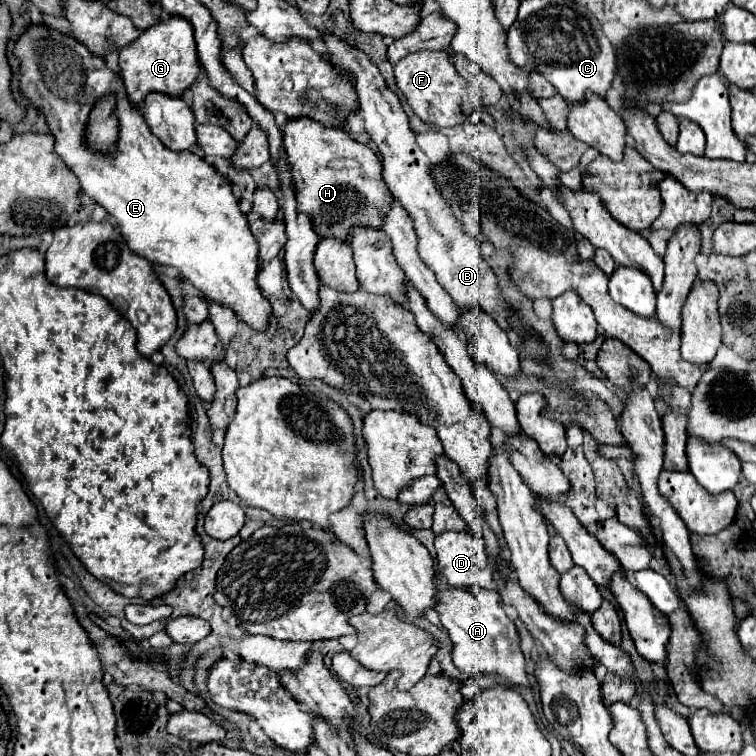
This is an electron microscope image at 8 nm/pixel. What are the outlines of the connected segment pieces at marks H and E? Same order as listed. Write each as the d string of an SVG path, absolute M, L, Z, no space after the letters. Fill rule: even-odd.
M308 117L288 119L284 123L282 137L284 137L282 143L288 153L292 177L296 181L298 205L300 205L300 209L304 209L304 213L312 213L314 229L320 237L340 237L340 239L348 241L348 237L344 237L344 233L348 233L348 229L352 229L352 225L360 225L360 221L368 221L368 225L376 225L376 229L380 229L380 217L376 217L376 205L380 205L380 197L384 197L384 189L388 189L388 187L384 185L384 179L380 175L382 165L368 145L362 145L362 143L350 139L350 135L344 133L342 129L326 127L322 123L310 121Z
M30 25L26 33L22 33L22 37L18 39L14 51L22 63L20 93L44 113L50 133L56 137L56 153L78 175L82 193L92 197L110 213L110 217L116 221L116 225L122 231L122 237L126 239L128 247L134 253L140 253L150 263L176 267L180 275L188 283L192 283L200 295L204 295L204 299L230 307L252 329L268 329L272 309L270 309L270 301L258 289L258 271L260 271L258 243L250 231L246 215L238 207L238 201L232 193L232 183L198 155L172 153L172 151L190 151L190 147L196 145L194 115L190 107L178 97L152 93L146 95L144 105L138 111L126 101L128 97L124 93L120 77L106 67L102 57L88 53L84 45L76 45L72 37L62 37L62 41L54 41L54 39L56 39L56 31L46 27L36 27L36 25ZM86 81L92 83L92 89L86 89ZM110 91L116 93L116 115L120 121L120 139L114 157L100 157L98 153L92 153L86 147L84 125L88 121L88 113L92 111L92 105ZM160 141L168 149L164 149Z

